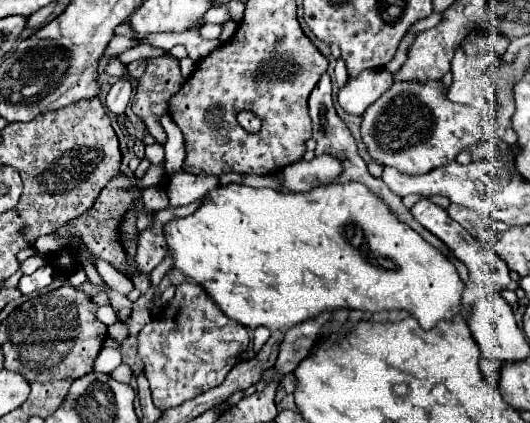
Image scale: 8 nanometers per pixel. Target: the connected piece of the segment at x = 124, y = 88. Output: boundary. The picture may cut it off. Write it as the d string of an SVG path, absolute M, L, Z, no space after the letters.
M121 77L117 79L113 85L111 85L111 91L107 95L107 107L113 111L113 113L123 113L129 99L131 99L131 93L133 93L133 87L131 87L131 81Z

